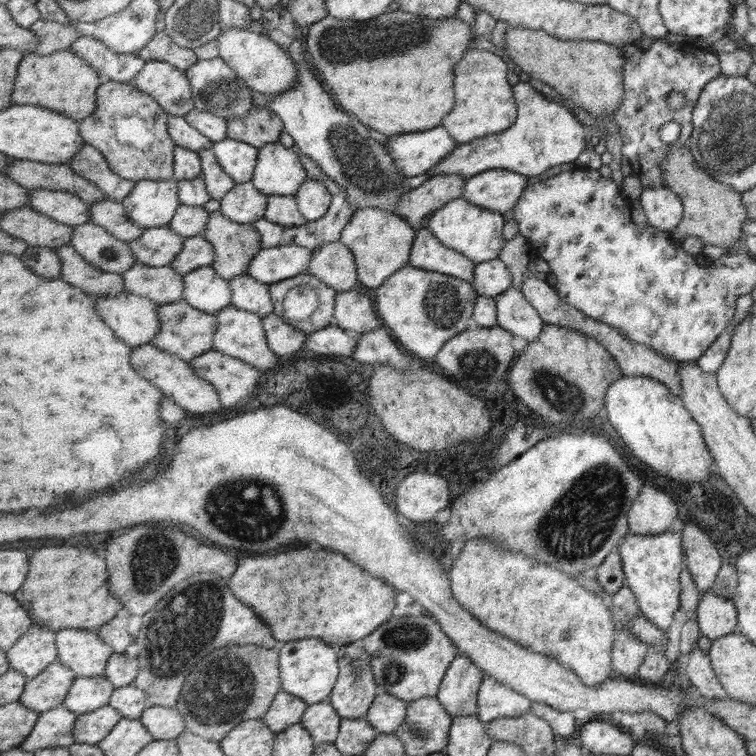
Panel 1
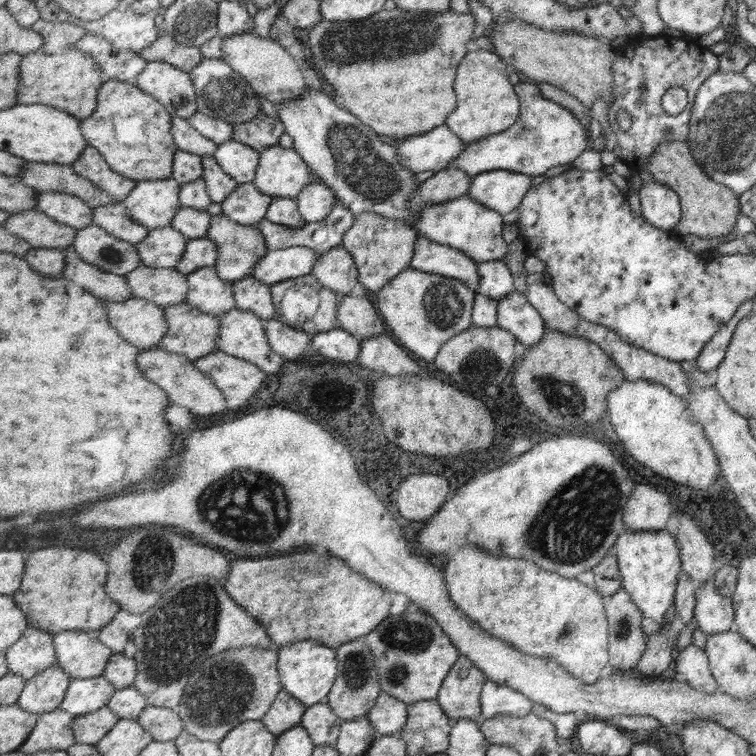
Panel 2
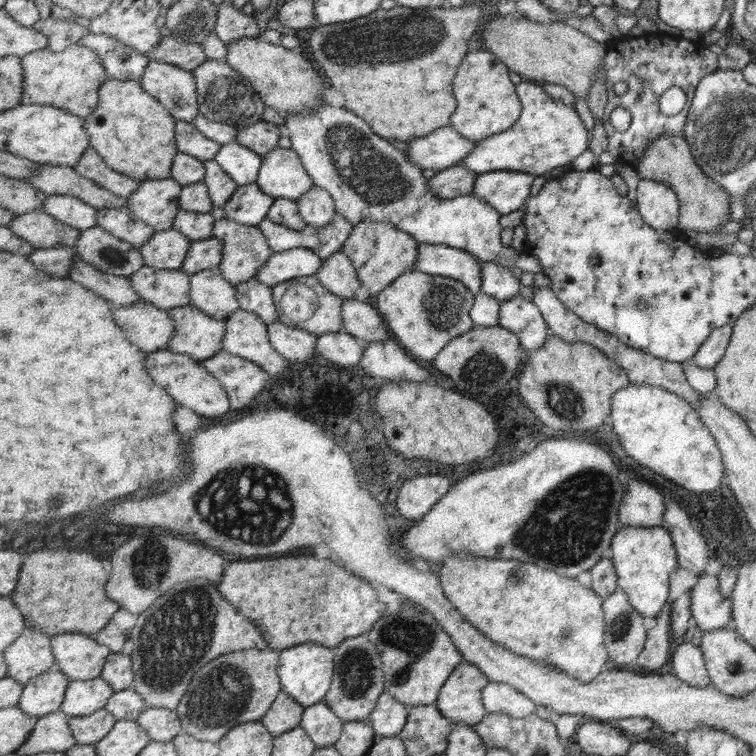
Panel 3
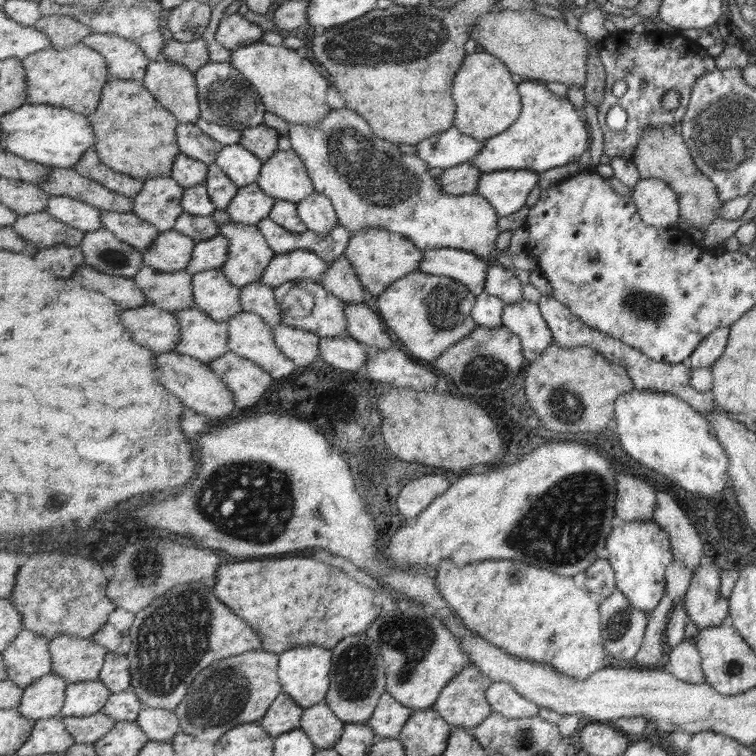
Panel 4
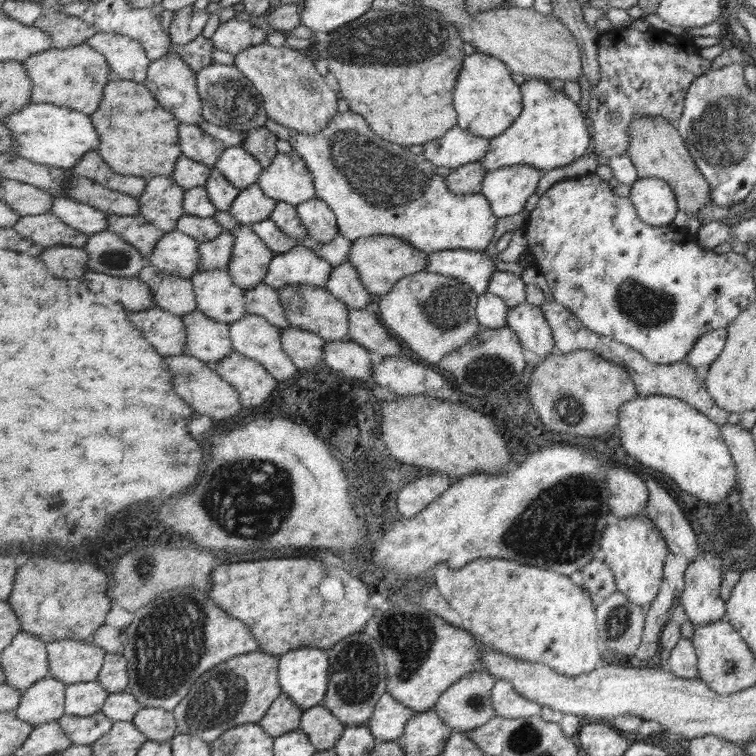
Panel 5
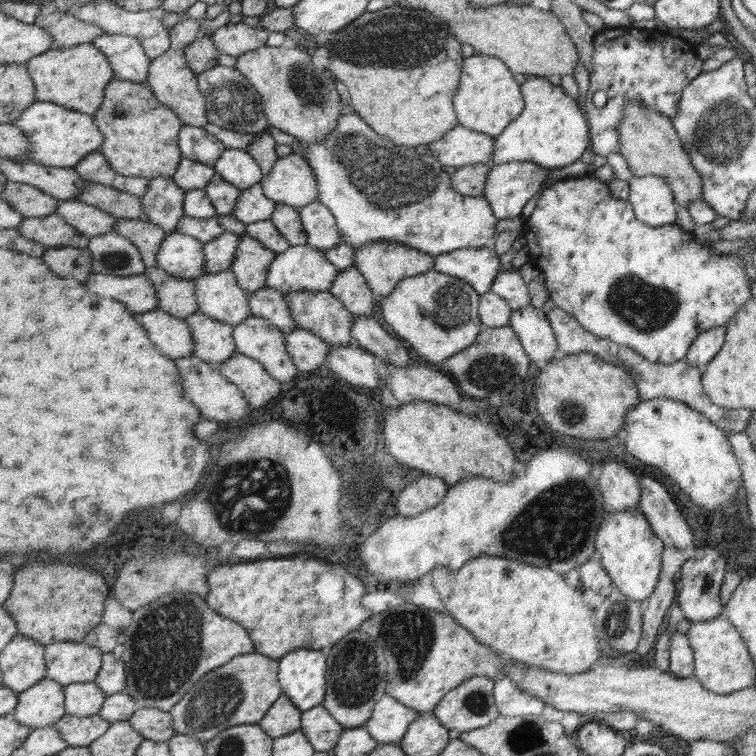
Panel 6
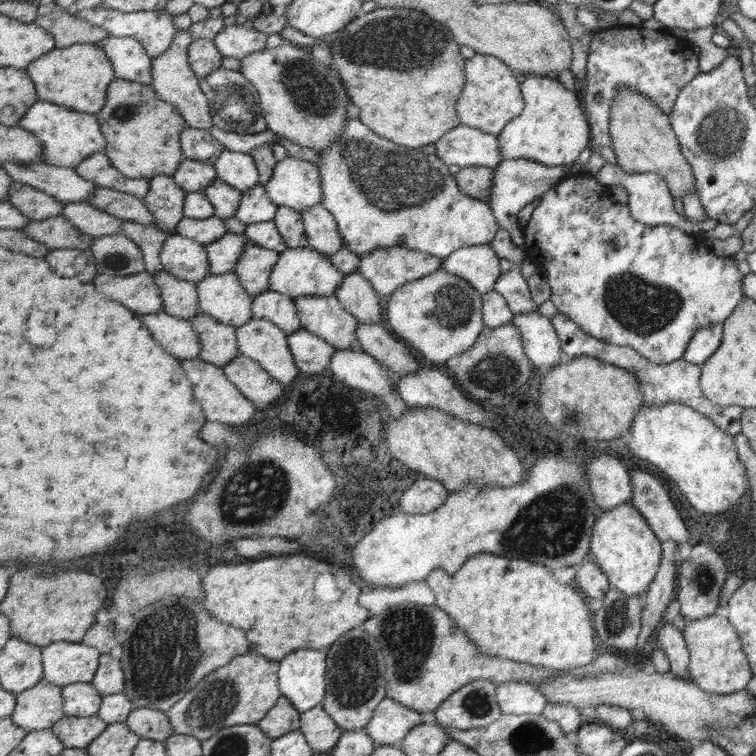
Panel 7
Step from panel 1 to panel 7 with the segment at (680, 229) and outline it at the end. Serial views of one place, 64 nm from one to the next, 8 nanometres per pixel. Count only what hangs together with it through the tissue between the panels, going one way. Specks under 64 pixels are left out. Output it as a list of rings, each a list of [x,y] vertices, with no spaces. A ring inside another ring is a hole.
[[[623,87],[620,91],[616,92],[613,99],[612,115],[612,151],[616,158],[616,164],[623,172],[629,174],[657,173],[657,176],[662,177],[666,181],[672,196],[677,198],[682,198],[687,190],[694,189],[693,173],[681,154],[676,134],[672,132],[671,121],[666,113],[657,108],[648,97],[639,94],[633,89]]]

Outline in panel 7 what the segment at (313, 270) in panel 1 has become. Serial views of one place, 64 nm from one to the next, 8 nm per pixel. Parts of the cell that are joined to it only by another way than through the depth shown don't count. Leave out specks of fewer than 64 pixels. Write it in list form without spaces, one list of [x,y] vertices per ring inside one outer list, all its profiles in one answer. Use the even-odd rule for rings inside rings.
[[[361,272],[345,275],[335,296],[361,323],[375,324],[381,322],[383,308],[379,304],[379,295],[375,298],[373,285]]]

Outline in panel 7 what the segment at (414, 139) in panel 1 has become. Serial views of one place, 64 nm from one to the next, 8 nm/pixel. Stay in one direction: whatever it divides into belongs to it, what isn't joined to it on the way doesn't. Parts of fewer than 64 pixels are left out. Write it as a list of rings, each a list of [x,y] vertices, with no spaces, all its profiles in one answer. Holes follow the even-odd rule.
[[[461,124],[453,128],[434,144],[435,154],[447,164],[461,169],[469,166],[485,166],[492,169],[502,163],[501,143],[498,136]]]

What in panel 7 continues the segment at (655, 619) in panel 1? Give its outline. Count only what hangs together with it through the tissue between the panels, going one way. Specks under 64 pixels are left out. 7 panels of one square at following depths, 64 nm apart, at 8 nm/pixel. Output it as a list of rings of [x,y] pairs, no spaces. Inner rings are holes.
[[[617,504],[617,507],[603,511],[597,519],[591,555],[619,592],[630,597],[642,596],[661,563],[660,540],[636,508],[630,504]]]

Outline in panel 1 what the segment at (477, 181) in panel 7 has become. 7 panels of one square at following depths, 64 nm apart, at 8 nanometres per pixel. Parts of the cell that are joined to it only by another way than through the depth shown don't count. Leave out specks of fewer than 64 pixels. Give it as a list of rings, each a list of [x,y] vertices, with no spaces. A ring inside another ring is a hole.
[[[458,174],[429,176],[421,185],[414,189],[407,190],[398,204],[395,214],[401,215],[414,229],[421,229],[428,226],[433,214],[443,208],[452,200],[460,199],[465,192],[465,185],[468,179]]]

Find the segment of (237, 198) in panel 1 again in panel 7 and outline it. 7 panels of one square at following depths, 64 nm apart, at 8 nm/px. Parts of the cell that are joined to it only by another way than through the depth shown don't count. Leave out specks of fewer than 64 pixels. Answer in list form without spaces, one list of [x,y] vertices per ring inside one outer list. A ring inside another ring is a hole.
[[[257,184],[243,193],[235,217],[245,224],[269,222],[276,218],[279,207],[269,198],[265,186]]]

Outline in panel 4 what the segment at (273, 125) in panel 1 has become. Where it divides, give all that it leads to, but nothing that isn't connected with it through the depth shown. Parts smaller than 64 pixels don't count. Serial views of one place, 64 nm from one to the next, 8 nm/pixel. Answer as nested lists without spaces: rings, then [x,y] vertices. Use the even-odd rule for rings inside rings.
[[[261,124],[242,131],[240,144],[256,153],[265,163],[278,151],[280,135],[275,128]]]

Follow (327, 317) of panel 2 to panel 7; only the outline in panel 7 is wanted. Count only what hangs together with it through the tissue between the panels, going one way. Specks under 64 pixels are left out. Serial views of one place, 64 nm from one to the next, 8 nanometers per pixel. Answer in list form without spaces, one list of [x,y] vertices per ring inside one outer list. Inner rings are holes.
[[[303,295],[294,301],[301,326],[309,333],[315,333],[338,350],[360,348],[356,332],[361,322],[335,295]]]

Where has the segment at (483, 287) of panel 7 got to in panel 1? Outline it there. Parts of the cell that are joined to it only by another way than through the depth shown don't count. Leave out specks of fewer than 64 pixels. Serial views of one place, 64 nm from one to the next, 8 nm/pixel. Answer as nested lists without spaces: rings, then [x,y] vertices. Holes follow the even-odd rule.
[[[428,227],[417,229],[409,265],[461,277],[471,283],[474,282],[476,271],[476,264],[468,256],[444,245]]]

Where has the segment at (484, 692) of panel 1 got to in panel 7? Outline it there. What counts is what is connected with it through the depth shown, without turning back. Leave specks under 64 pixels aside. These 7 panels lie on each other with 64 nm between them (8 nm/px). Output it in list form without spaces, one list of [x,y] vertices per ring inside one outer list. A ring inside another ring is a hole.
[[[511,681],[498,685],[497,696],[504,714],[542,715],[548,698],[533,683]]]

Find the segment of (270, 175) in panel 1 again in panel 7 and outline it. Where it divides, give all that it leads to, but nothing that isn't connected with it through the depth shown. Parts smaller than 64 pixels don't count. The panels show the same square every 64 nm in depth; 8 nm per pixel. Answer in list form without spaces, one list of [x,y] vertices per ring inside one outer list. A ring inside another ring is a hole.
[[[288,156],[285,160],[278,161],[272,179],[265,184],[269,198],[280,206],[289,206],[293,210],[305,212],[316,204],[321,204],[324,199],[322,187],[322,174],[320,168],[299,158]]]

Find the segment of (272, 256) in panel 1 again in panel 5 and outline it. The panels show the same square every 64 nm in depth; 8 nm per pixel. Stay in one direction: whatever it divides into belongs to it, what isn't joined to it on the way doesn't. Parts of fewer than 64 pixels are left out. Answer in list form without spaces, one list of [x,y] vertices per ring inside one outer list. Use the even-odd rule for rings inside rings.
[[[297,245],[275,257],[264,282],[278,291],[288,284],[312,284],[326,288],[334,269],[327,260],[305,245]]]

